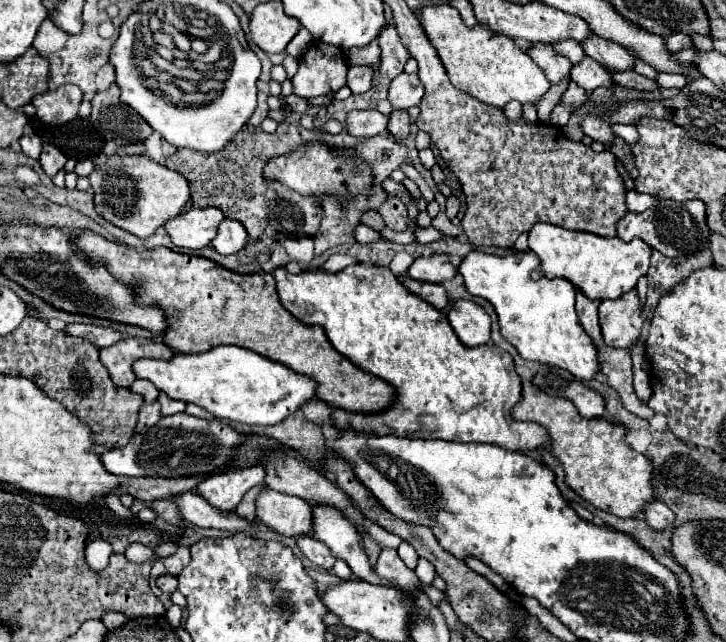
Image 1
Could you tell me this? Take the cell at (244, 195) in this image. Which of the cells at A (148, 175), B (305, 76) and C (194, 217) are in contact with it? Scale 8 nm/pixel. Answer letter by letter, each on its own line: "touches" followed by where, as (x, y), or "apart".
A: touches (182, 176)
B: apart
C: touches (211, 205)

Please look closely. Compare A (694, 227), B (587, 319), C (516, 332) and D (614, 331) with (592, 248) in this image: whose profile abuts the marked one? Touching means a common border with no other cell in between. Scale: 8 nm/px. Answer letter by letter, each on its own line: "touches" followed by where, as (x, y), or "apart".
A: touches (634, 237)
B: touches (587, 296)
C: touches (560, 277)
D: touches (619, 296)

